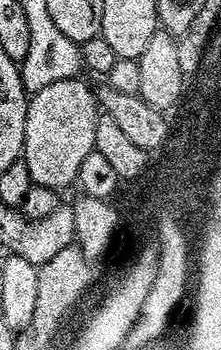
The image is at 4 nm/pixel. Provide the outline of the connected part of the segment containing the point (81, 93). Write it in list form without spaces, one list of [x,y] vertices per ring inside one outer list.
[[[71,77],[62,79],[62,83],[50,83],[50,87],[42,87],[42,91],[28,98],[22,160],[30,171],[33,185],[64,191],[68,184],[76,181],[82,159],[96,148],[94,127],[98,102],[93,86],[80,80]]]

